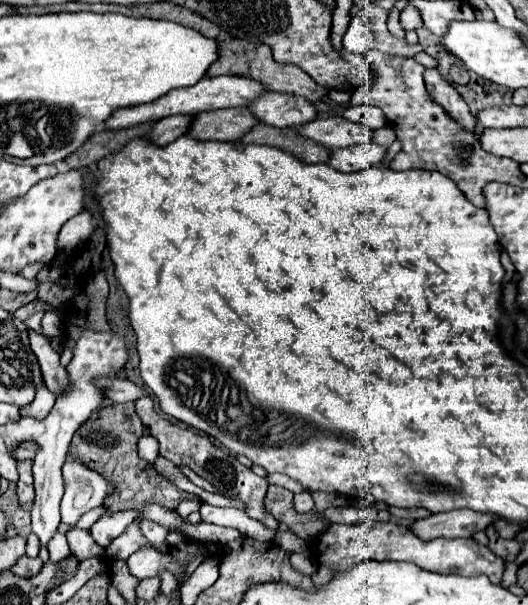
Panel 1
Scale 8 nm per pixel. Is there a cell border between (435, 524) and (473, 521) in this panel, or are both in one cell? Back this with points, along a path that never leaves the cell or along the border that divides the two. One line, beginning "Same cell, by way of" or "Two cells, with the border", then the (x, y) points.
Same cell, by way of (454, 523)

